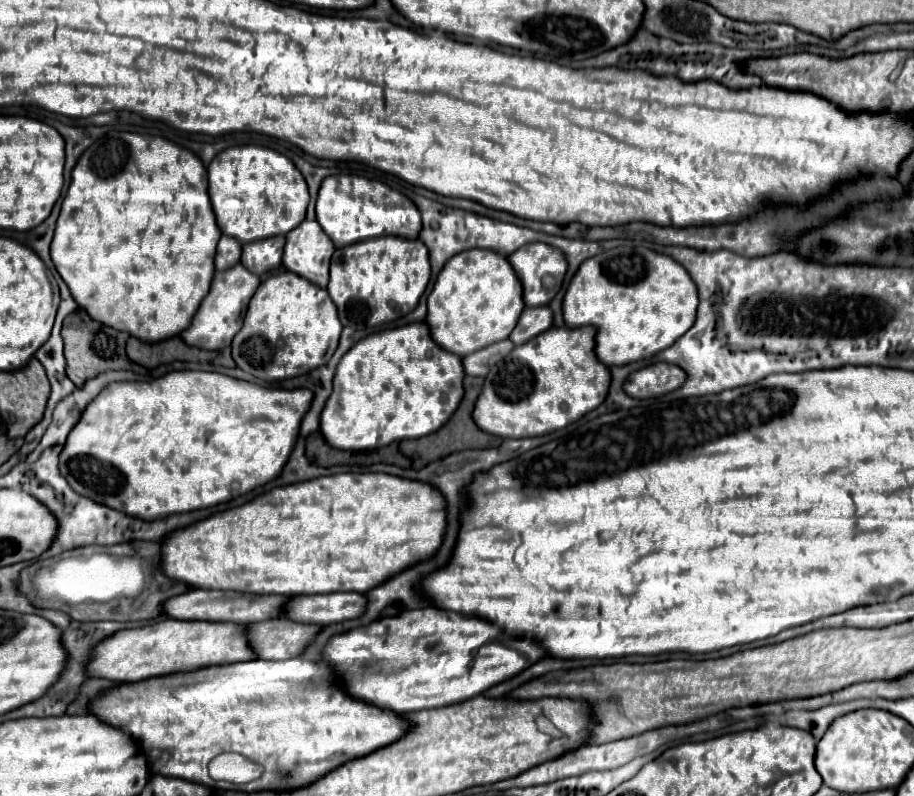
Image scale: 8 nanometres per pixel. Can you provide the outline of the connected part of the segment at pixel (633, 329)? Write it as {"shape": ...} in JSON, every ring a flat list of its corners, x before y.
{"shape":[[616,247,610,251,602,251,600,255,590,257,580,265,578,273,568,285,562,309,568,327,592,325,598,329,596,355,604,365,628,365,664,351,694,325,698,309,698,289,686,269,672,257,644,247]]}

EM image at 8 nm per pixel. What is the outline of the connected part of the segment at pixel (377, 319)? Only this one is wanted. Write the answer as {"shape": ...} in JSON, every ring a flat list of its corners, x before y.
{"shape":[[378,237,336,249,326,289,330,293,330,299,338,307,342,325,366,329,394,321,414,311,418,299,426,291,428,281,430,281,428,249,426,245,422,245,420,239]]}

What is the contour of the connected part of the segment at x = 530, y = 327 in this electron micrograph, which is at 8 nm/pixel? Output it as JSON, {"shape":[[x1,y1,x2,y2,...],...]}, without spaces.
{"shape":[[526,307,518,319,518,325,510,333,510,341,514,345,522,345,550,327,552,327,552,309,550,307]]}

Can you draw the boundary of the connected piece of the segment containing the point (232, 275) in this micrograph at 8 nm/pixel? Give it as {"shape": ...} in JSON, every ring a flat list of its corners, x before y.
{"shape":[[242,263,234,265,232,269,226,271,216,271,214,281,212,281,212,289,206,295,206,299,202,301,198,313,192,319,192,325,182,333,182,339,198,349,210,349,210,351,218,351,224,349,232,343,234,335,240,331,244,315,246,315,246,307,254,295,254,291,260,285,260,277,250,273]]}

